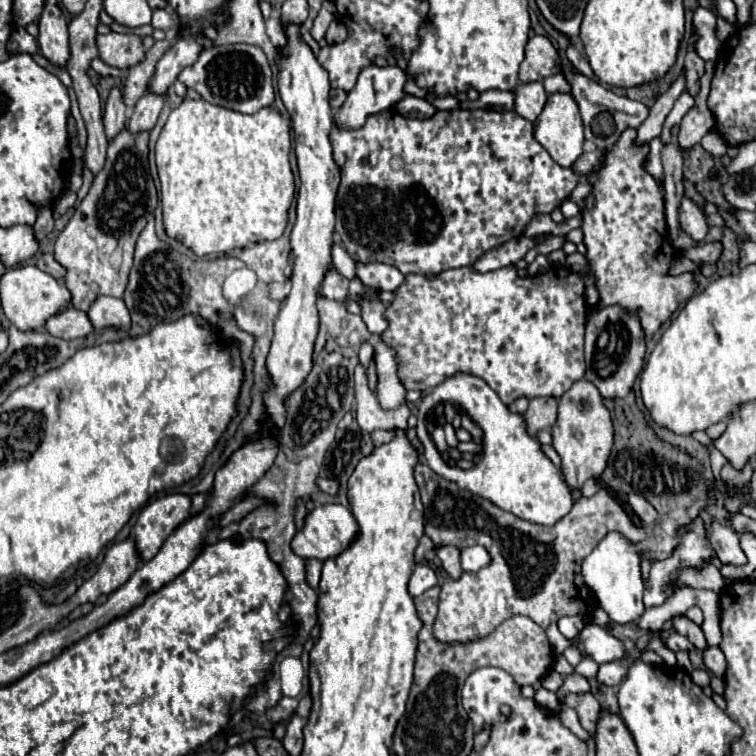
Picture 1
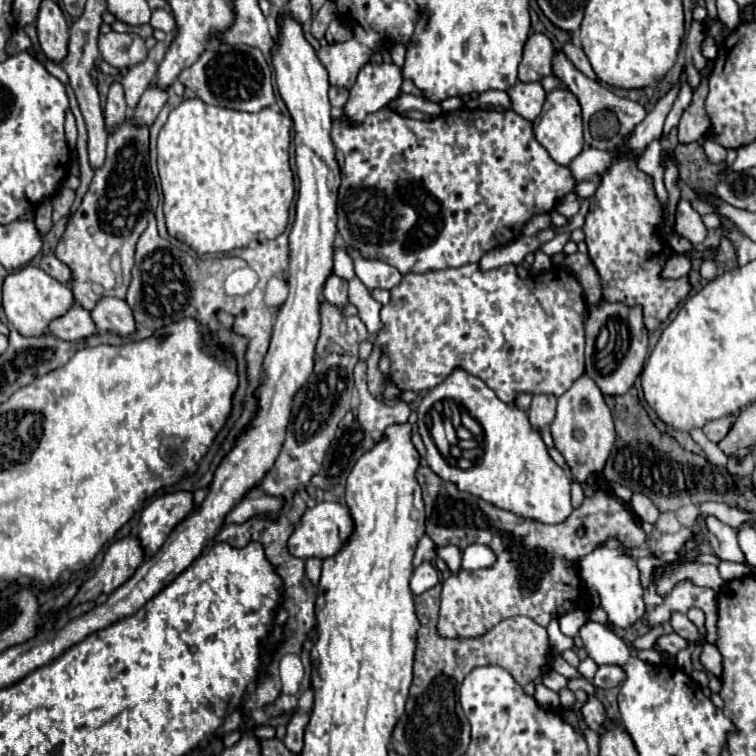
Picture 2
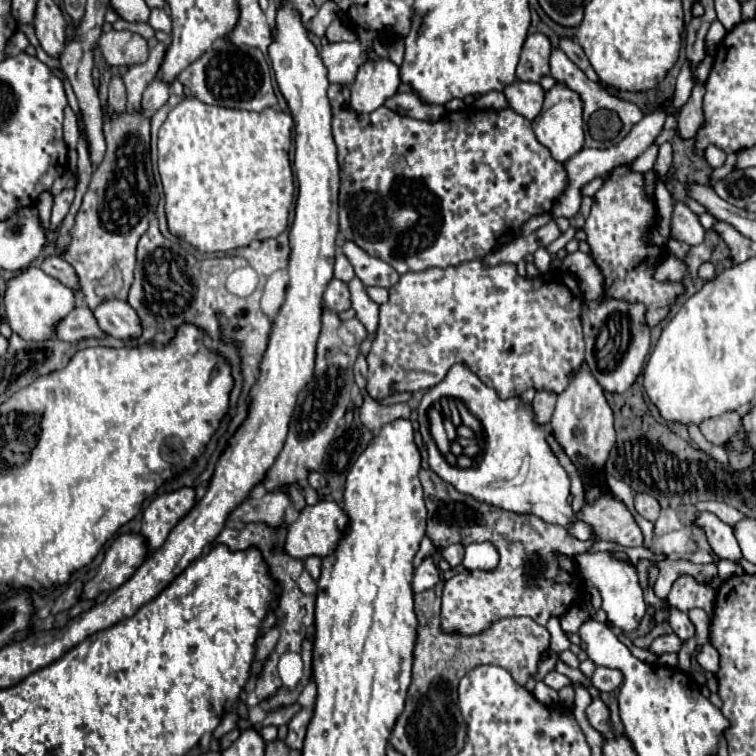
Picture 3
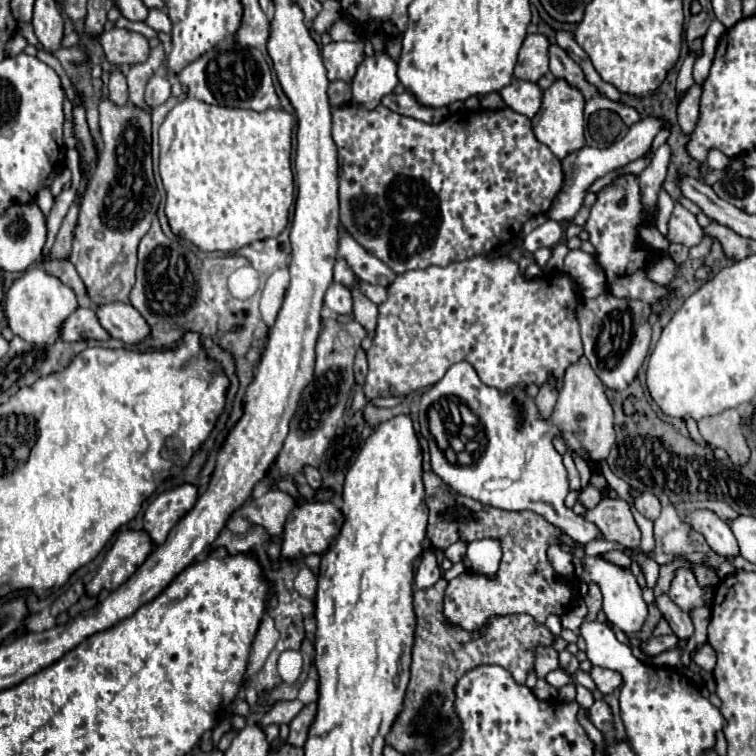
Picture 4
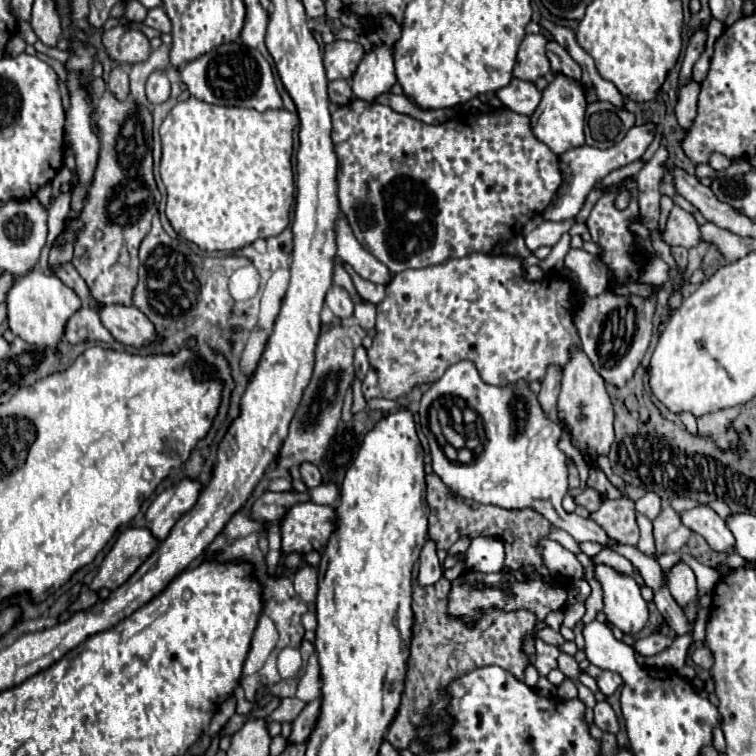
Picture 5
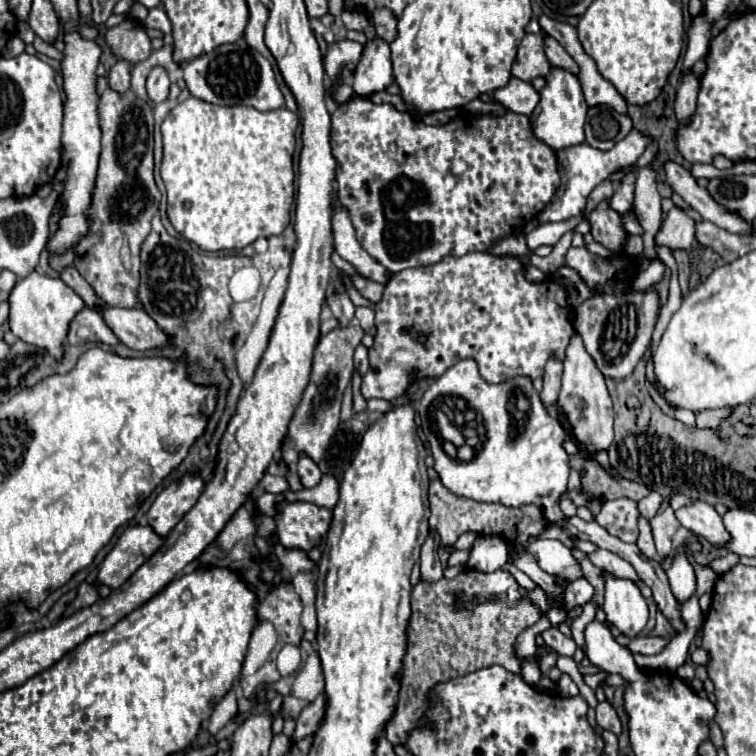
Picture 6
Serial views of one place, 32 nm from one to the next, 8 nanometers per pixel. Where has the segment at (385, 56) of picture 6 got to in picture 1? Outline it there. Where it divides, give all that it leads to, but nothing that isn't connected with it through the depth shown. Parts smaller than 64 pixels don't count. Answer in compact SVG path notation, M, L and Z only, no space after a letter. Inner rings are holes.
M370 64L366 66L360 76L358 76L358 82L356 86L348 92L348 98L344 102L344 106L338 110L338 114L334 116L334 122L340 126L340 128L360 128L364 126L366 118L370 114L376 114L376 112L382 112L382 110L388 110L392 108L392 104L396 104L396 100L400 100L402 96L406 96L404 92L404 82L408 80L410 76L398 68L398 66L376 66L376 64Z

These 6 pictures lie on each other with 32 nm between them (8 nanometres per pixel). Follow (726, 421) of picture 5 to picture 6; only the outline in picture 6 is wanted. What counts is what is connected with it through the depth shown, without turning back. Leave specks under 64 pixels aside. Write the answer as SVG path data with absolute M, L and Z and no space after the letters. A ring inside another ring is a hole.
M720 408L720 410L696 412L696 424L700 428L718 428L720 420L724 420L724 416L728 416L728 412L732 412L732 410L730 408Z

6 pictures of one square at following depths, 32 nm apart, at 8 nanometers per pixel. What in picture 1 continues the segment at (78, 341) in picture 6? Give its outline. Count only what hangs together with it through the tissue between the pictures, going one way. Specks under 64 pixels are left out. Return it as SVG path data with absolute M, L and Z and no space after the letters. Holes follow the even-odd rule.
M66 308L62 314L56 314L46 322L46 330L62 340L76 340L94 332L94 326L86 312L78 308Z

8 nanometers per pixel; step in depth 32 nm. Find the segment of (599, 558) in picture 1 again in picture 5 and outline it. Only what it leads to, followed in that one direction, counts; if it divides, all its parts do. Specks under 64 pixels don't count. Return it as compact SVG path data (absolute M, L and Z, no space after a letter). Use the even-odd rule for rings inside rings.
M552 526L551 532L546 536L546 538L558 541L575 555L581 552L579 544L574 540L574 538L566 531L563 531L555 526ZM602 564L596 566L596 578L602 582L602 588L604 588L604 614L608 622L628 636L638 634L648 620L648 604L640 594L640 586L630 576L620 576L618 572Z

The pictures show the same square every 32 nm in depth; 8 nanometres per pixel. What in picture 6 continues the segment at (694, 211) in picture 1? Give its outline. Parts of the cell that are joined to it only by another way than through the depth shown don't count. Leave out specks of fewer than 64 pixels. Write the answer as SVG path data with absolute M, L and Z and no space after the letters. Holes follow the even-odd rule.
M672 208L666 216L664 222L656 234L656 244L658 246L666 246L670 250L678 250L678 248L690 248L696 244L694 238L694 220L690 216L686 216L680 208Z

